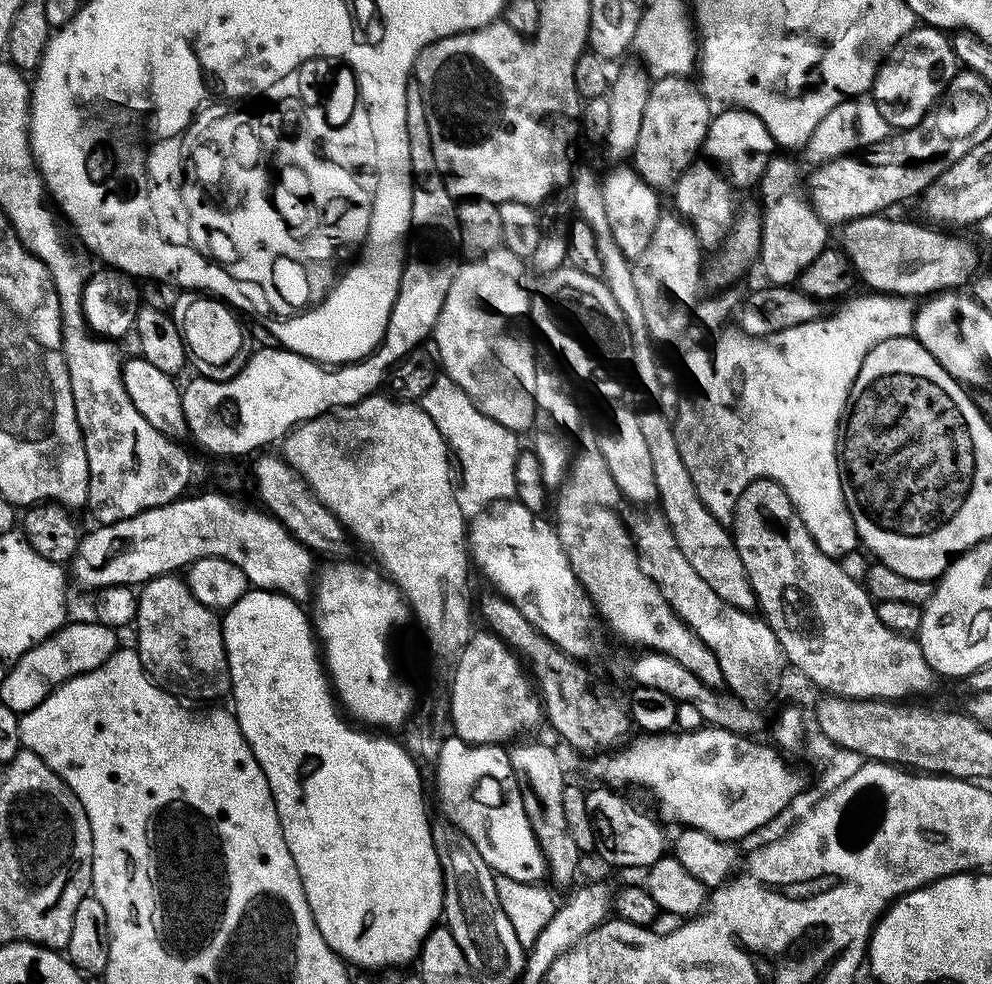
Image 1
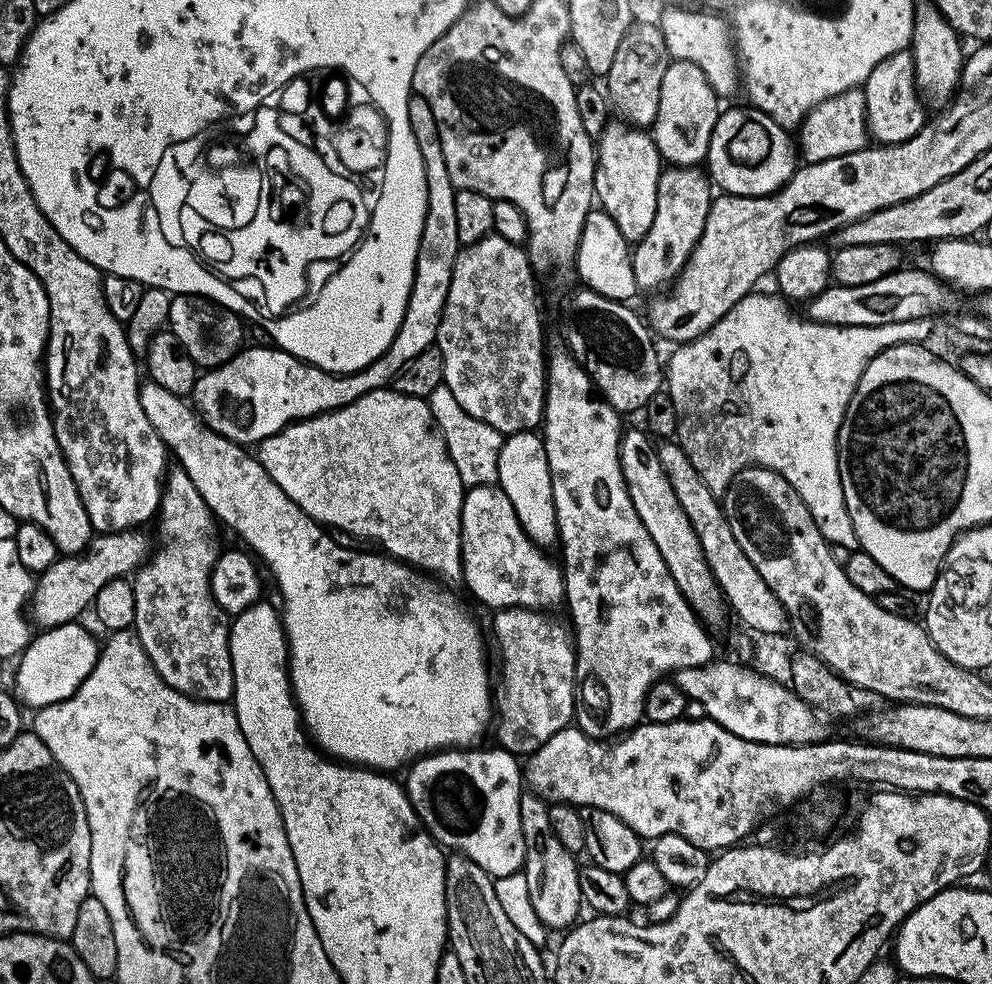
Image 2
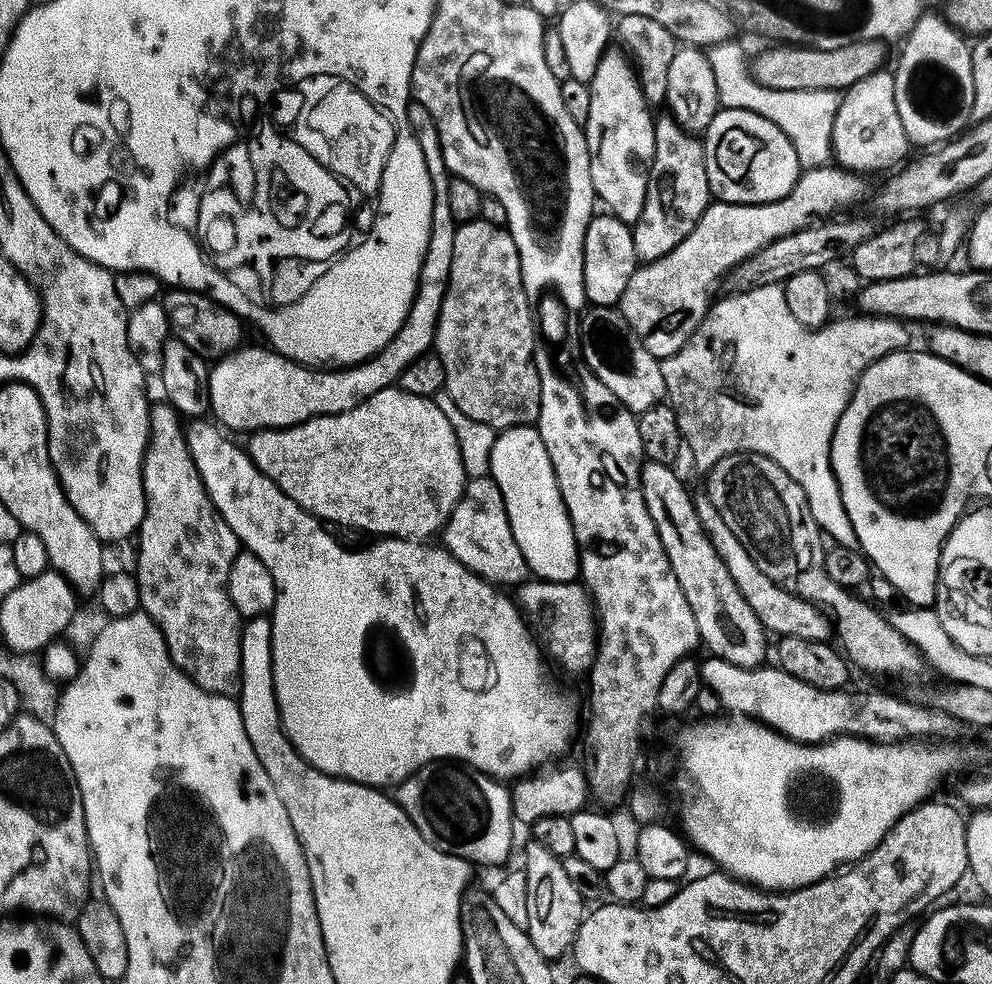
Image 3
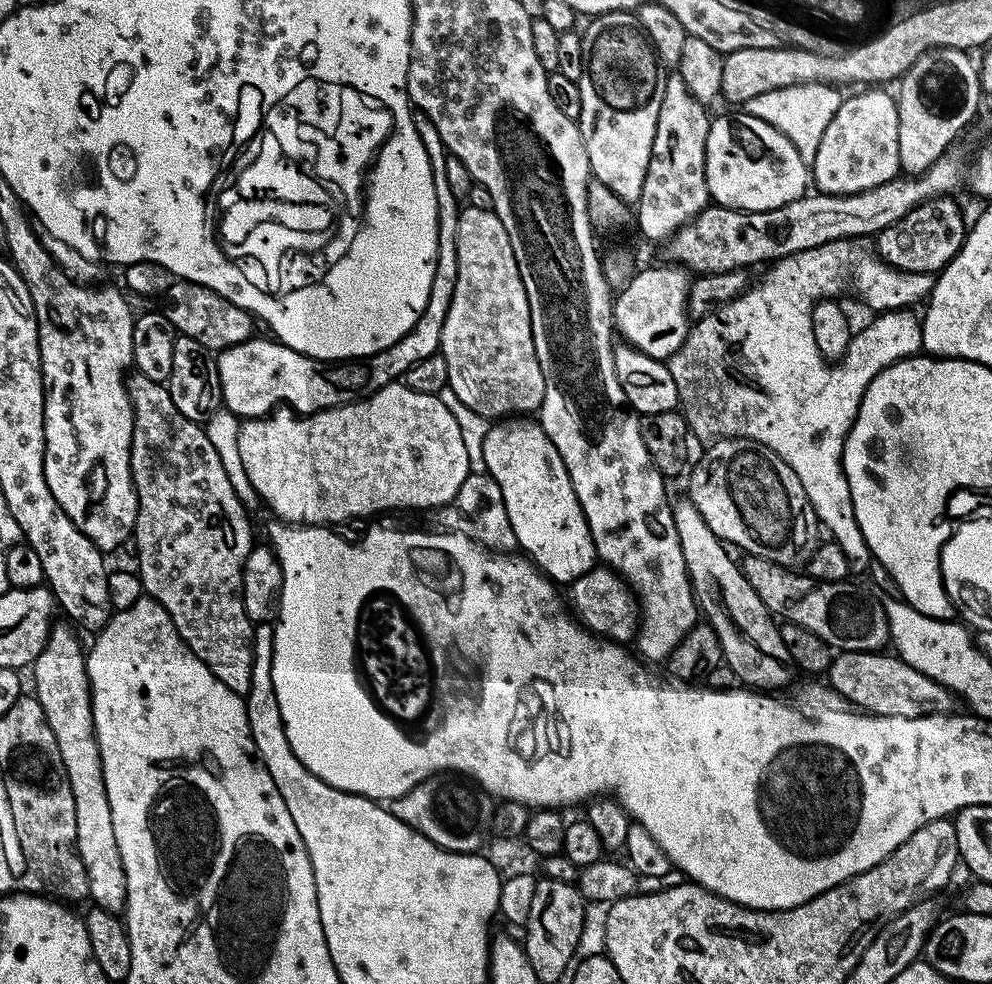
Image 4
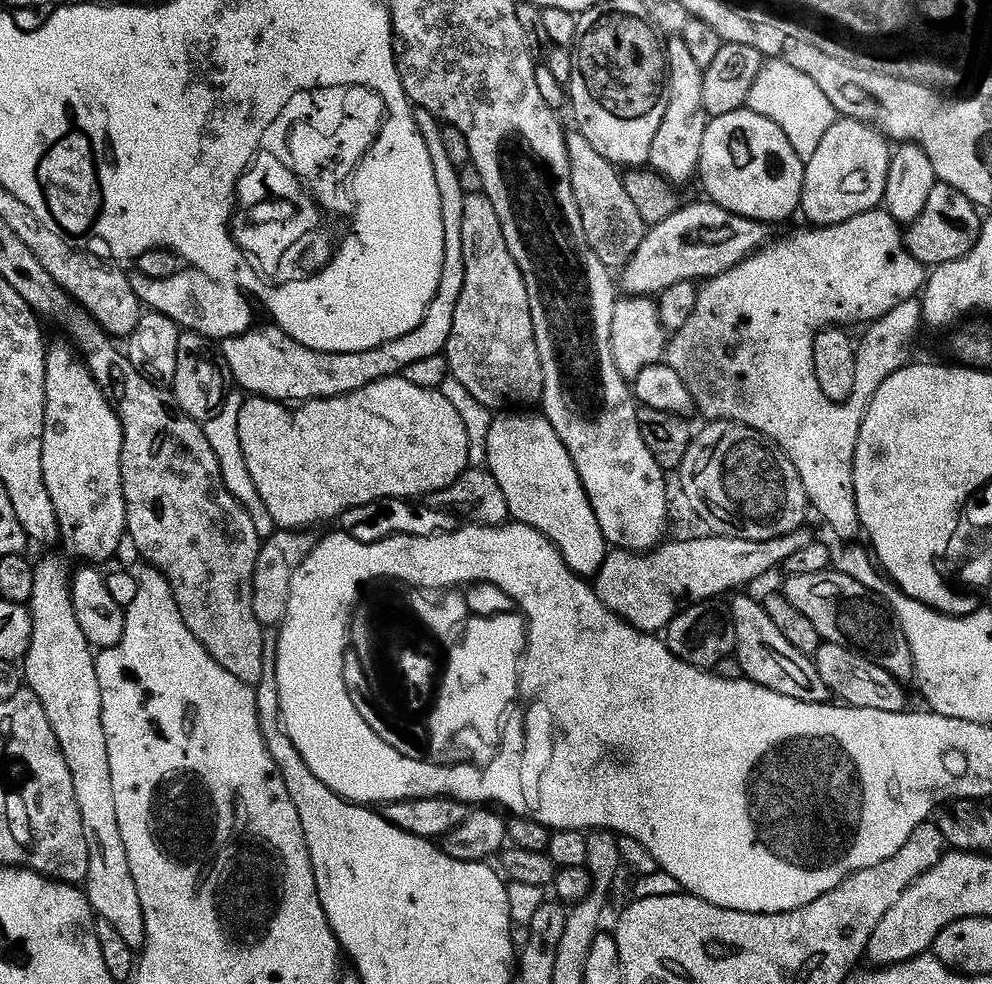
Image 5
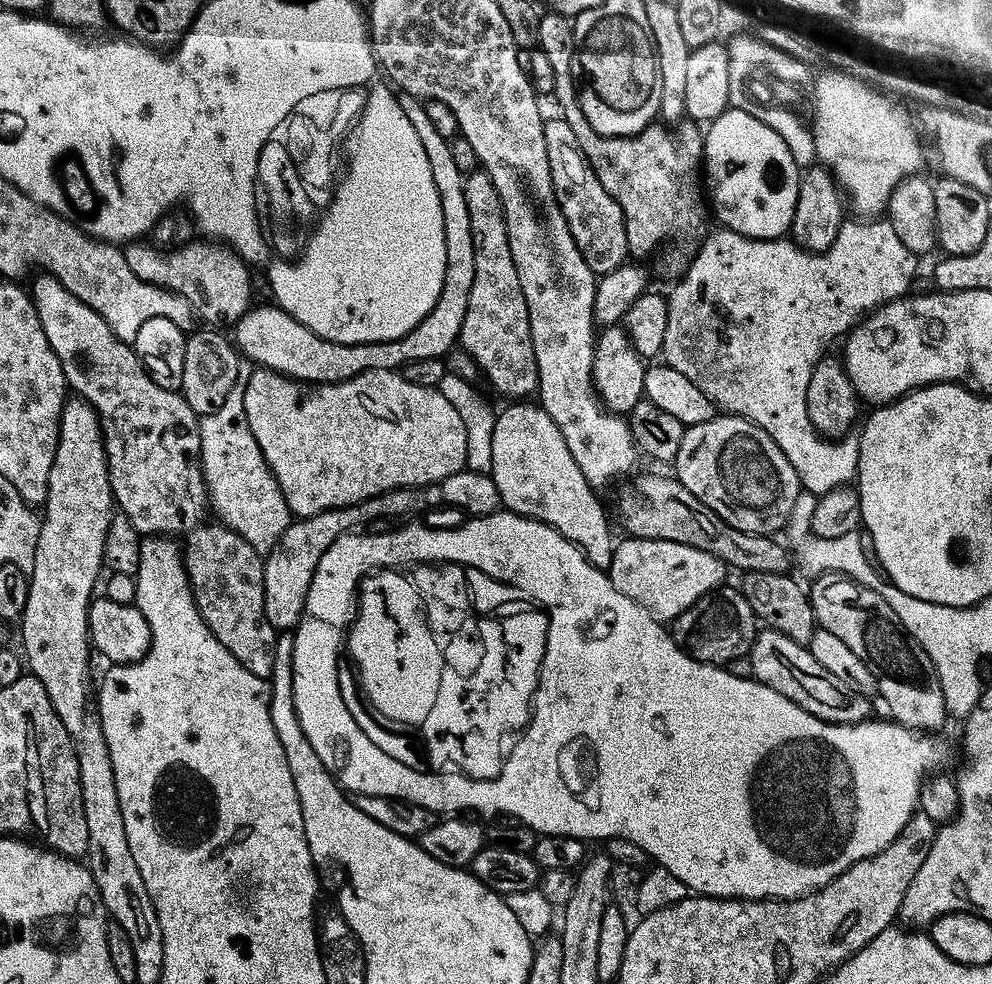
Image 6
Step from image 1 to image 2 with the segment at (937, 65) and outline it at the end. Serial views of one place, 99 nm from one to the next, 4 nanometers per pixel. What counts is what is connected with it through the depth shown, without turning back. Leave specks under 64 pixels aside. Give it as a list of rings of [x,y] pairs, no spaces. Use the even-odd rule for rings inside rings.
[[[903,50],[890,54],[874,66],[870,76],[866,78],[862,89],[865,96],[865,118],[867,135],[876,144],[897,144],[920,132],[926,122],[926,116],[920,113],[922,100],[917,95],[918,88],[912,85],[917,69],[912,63],[911,51]]]

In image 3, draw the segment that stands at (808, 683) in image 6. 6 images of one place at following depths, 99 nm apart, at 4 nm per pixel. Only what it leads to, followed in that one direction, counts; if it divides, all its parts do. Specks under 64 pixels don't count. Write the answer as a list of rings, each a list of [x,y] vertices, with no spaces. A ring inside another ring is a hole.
[[[648,460],[640,469],[640,489],[646,508],[654,518],[658,538],[662,538],[662,546],[670,558],[670,566],[686,594],[686,602],[690,602],[690,610],[694,610],[694,622],[698,622],[703,647],[708,647],[713,657],[734,666],[761,667],[765,663],[764,655],[770,652],[769,633],[762,626],[758,614],[750,608],[750,602],[742,596],[742,590],[734,584],[734,578],[730,578],[726,562],[722,562],[718,550],[714,550],[696,513],[693,493],[684,489],[676,470]]]

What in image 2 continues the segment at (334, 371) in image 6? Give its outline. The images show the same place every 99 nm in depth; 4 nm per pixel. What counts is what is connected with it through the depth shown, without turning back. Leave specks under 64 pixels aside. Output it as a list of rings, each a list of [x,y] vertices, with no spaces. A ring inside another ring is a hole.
[[[412,95],[408,99],[408,113],[418,150],[422,150],[428,205],[408,309],[398,334],[392,339],[392,345],[361,372],[347,374],[324,372],[275,346],[245,347],[237,351],[220,367],[207,369],[196,382],[195,407],[208,427],[220,436],[230,438],[235,444],[256,446],[297,420],[306,420],[322,412],[335,412],[337,408],[374,390],[389,387],[401,366],[433,343],[446,294],[450,290],[454,262],[462,247],[458,238],[458,221],[454,215],[454,198],[458,189],[452,184],[450,170],[446,170],[446,158],[442,158],[442,142],[438,138],[438,122],[434,122],[434,113],[430,111],[426,98]]]

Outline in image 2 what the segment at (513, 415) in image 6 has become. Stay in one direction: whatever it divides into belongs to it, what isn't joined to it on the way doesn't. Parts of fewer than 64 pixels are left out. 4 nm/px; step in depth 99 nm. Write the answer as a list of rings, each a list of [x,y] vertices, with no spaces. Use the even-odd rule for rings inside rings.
[[[535,431],[514,432],[504,436],[504,444],[498,454],[498,486],[506,498],[510,498],[524,533],[539,548],[551,549],[551,544],[557,543],[560,531],[544,441]]]

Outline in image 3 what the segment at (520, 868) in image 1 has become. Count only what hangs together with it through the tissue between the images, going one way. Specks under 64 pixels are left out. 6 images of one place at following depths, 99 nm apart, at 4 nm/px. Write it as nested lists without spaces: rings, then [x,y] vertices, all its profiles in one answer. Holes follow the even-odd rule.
[[[456,762],[419,768],[394,788],[396,804],[438,850],[461,856],[473,866],[500,864],[512,848],[512,794],[501,781]]]

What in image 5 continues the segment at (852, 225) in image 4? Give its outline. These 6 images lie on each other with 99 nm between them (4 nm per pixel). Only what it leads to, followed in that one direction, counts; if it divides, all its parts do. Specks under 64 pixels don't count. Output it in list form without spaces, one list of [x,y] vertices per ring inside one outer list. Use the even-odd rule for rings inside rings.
[[[707,198],[696,200],[693,204],[681,203],[669,216],[662,218],[645,231],[642,242],[638,242],[638,250],[634,250],[632,257],[619,269],[619,287],[630,296],[655,297],[670,286],[674,286],[674,282],[683,280],[696,282],[701,278],[717,276],[769,243],[768,228],[769,225],[765,221],[738,216]]]

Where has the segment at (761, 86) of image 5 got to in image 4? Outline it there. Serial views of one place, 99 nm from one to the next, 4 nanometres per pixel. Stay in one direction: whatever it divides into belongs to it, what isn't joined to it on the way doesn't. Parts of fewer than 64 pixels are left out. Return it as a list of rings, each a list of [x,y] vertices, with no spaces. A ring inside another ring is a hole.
[[[795,84],[758,94],[758,98],[750,98],[746,112],[774,126],[774,130],[782,133],[792,143],[794,150],[798,150],[802,162],[810,166],[814,162],[814,154],[818,154],[818,142],[822,142],[822,134],[826,134],[826,126],[830,126],[830,118],[838,114],[842,99],[840,92],[839,87],[830,84]]]

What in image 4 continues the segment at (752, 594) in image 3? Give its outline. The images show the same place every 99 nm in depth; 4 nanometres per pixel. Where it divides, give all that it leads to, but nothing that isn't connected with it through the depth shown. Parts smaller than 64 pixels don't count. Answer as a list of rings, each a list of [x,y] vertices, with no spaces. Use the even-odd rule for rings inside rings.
[[[745,555],[743,559],[745,578],[773,617],[823,636],[826,643],[840,652],[878,652],[885,647],[883,644],[889,643],[885,609],[875,608],[852,582],[815,581],[807,574],[762,556]]]

